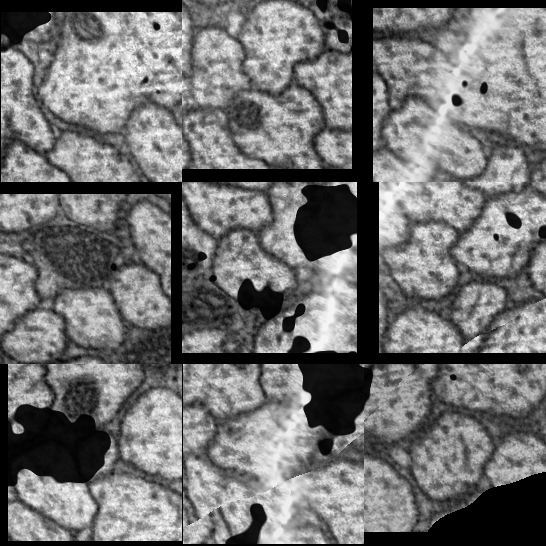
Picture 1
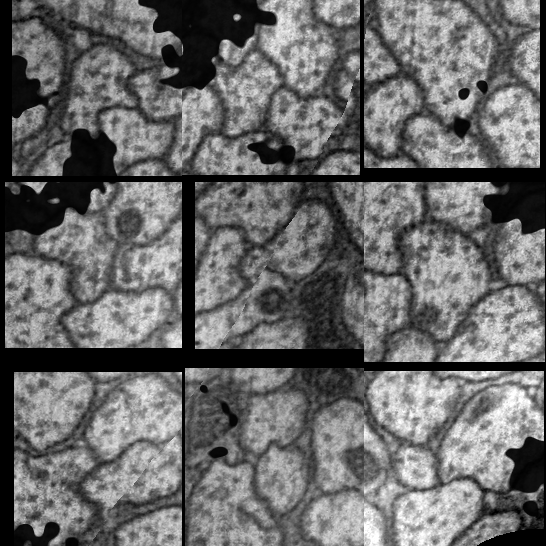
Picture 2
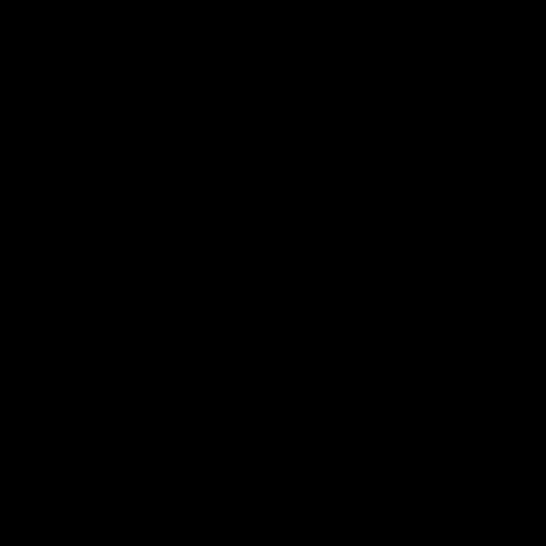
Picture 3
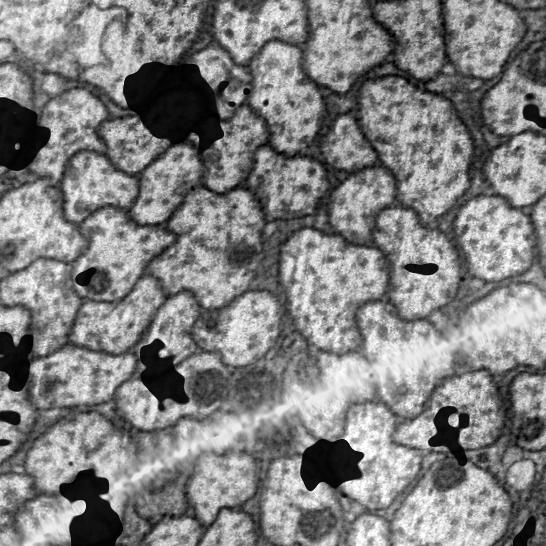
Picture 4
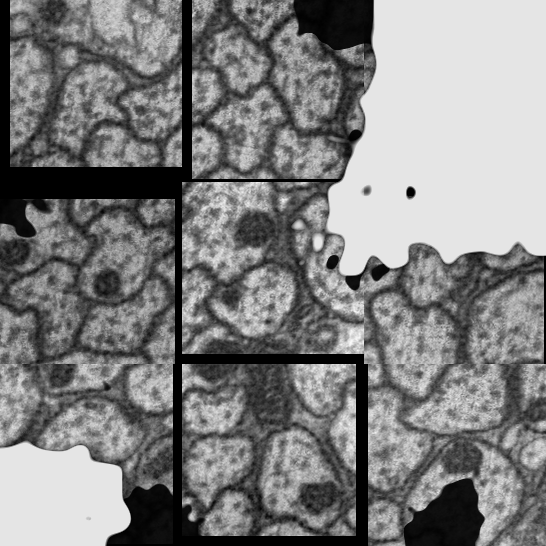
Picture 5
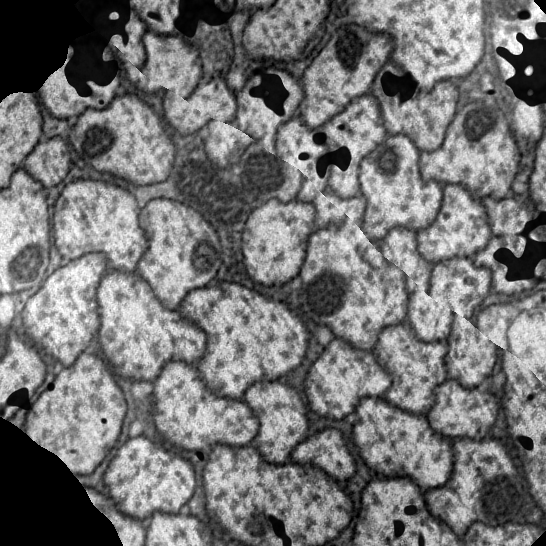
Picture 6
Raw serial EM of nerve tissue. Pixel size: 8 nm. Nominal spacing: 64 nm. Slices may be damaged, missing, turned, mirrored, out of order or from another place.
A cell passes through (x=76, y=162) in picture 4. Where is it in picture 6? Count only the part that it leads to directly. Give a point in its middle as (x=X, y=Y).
(x=460, y=229)

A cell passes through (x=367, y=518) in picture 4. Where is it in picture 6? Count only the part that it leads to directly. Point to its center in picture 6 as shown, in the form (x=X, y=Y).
(x=47, y=163)

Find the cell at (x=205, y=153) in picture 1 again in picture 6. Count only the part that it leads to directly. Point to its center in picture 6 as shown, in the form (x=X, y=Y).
(x=349, y=136)

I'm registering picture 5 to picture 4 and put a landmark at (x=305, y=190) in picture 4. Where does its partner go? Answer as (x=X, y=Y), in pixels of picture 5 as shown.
(x=331, y=168)

